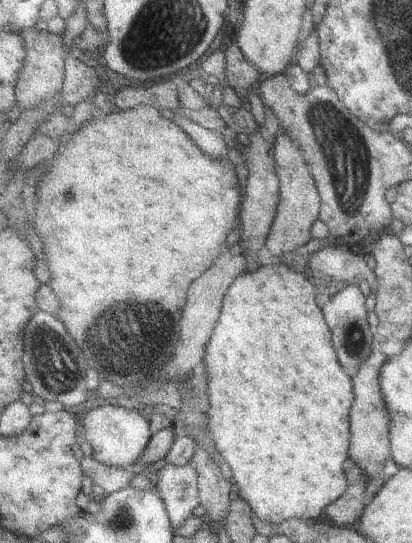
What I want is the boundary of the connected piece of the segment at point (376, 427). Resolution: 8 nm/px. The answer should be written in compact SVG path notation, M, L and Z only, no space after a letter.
M374 351L370 359L353 374L355 381L356 401L351 411L352 418L352 449L351 459L362 469L368 471L371 481L376 485L376 495L385 486L380 474L384 471L386 461L391 459L392 449L392 415L388 401L382 389L382 373L384 365L390 361L390 356L382 351Z

